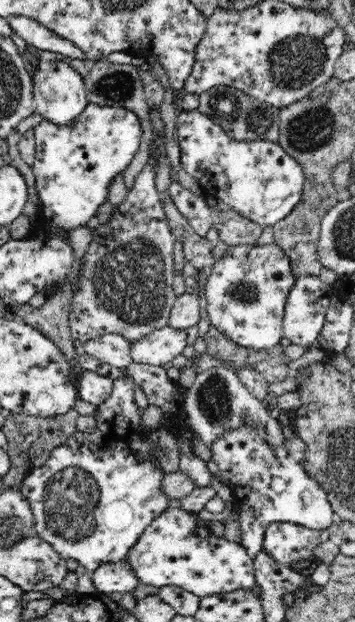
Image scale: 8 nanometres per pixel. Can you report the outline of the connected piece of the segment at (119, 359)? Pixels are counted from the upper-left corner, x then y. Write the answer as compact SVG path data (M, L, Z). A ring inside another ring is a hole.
M108 333L100 339L82 343L81 350L85 355L119 369L128 368L134 363L131 357L131 344L120 334Z

